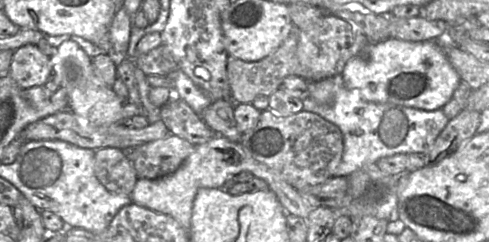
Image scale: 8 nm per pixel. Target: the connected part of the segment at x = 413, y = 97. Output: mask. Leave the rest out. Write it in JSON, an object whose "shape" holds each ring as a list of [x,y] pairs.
{"shape":[[[398,38],[369,43],[347,62],[340,74],[340,84],[347,89],[358,90],[367,101],[426,111],[442,109],[461,81],[437,41],[406,41]]]}

